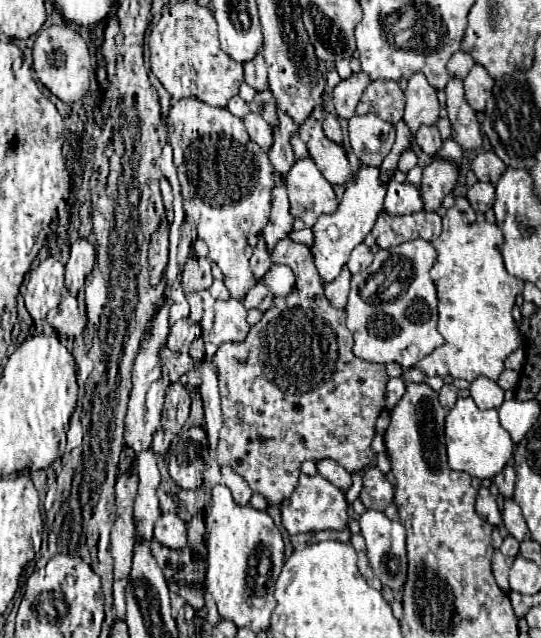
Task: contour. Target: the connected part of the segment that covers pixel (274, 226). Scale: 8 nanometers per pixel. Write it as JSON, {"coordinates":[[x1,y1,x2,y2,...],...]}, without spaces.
{"coordinates":[[276,187,272,191,274,199,272,199,272,215,270,215,270,223,264,227,264,241,268,245,268,253,272,253,272,249,276,247,276,241,280,241,280,237,286,237,292,231,292,221,294,217,288,211,288,197,286,197,286,189,284,187]]}

